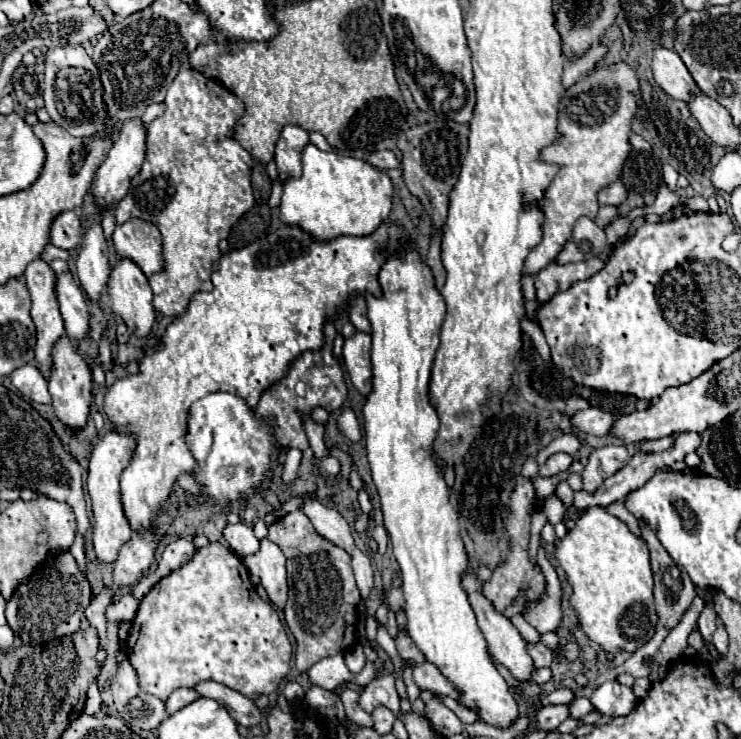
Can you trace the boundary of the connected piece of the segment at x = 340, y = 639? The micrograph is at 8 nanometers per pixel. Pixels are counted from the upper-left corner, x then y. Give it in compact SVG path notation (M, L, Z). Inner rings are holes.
M300 510L276 520L270 526L268 540L278 544L284 552L290 598L294 592L294 602L288 600L284 616L298 644L294 654L296 668L300 672L308 672L312 664L320 662L322 658L348 654L356 644L356 606L360 602L360 592L350 568L350 556L346 556L342 548L320 536L314 530L310 518ZM304 584L308 586L308 594L304 594Z

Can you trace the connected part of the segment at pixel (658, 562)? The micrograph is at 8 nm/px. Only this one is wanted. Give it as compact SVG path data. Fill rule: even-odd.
M640 522L642 536L650 550L652 572L654 572L654 602L660 622L668 628L674 628L680 620L688 602L696 596L696 586L692 584L688 572L674 564L670 554L662 548L658 538L646 524Z

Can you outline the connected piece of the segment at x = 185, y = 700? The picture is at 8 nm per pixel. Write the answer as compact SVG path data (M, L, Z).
M178 688L178 690L174 690L174 692L170 694L170 698L168 698L168 702L166 702L166 708L168 708L168 712L172 714L172 712L178 712L180 708L192 704L192 702L198 700L198 698L200 698L200 694L198 694L194 688Z

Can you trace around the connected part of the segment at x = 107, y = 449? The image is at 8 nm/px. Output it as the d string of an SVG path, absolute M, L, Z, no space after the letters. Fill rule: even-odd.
M110 430L104 434L104 438L96 444L92 456L90 456L90 466L88 466L88 494L92 500L92 512L94 512L94 528L92 528L92 542L94 542L94 552L96 558L102 564L112 564L118 558L120 548L132 538L130 524L124 516L122 502L120 502L120 474L122 470L130 464L132 452L136 448L136 440L132 436L124 436L120 432Z

